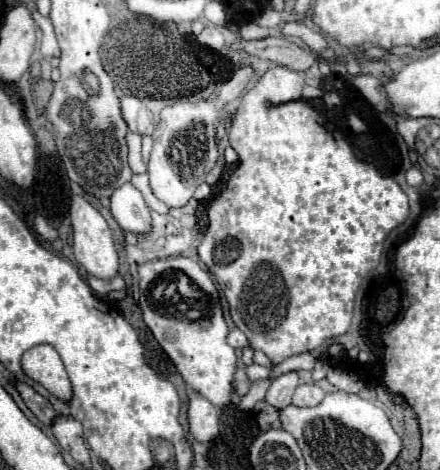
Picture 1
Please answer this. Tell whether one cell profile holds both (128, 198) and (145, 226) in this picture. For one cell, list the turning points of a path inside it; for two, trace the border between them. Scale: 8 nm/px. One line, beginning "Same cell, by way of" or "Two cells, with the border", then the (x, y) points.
Same cell, by way of (133, 222)

